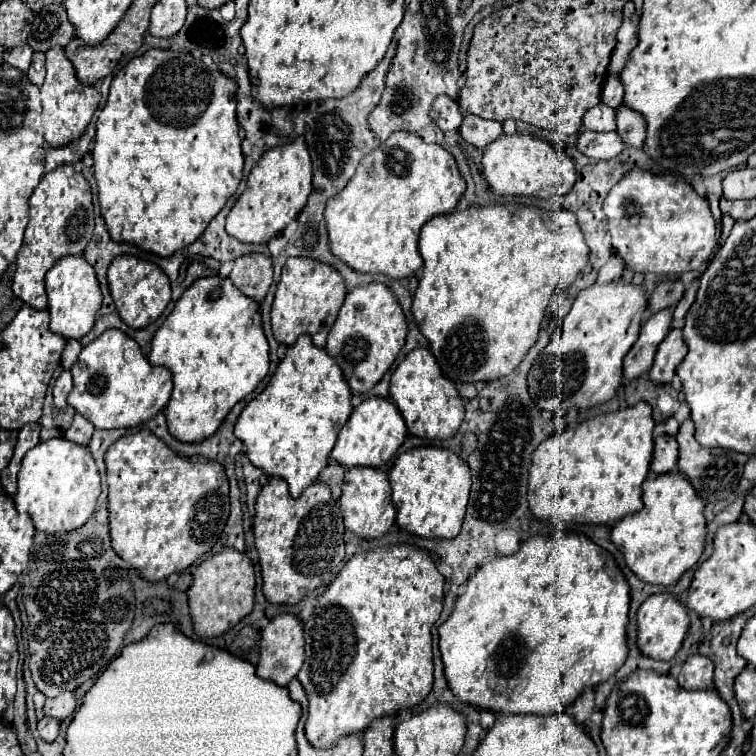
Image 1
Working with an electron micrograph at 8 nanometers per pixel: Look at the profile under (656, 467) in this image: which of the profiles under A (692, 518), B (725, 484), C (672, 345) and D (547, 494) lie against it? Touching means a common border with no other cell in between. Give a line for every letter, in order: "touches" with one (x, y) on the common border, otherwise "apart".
A: touches (663, 473)
B: touches (678, 452)
C: apart
D: touches (651, 457)

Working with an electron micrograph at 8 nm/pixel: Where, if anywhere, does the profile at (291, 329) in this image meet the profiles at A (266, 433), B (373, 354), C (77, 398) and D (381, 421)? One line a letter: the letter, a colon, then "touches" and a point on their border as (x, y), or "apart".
A: touches (311, 340)
B: touches (335, 319)
C: apart
D: apart

